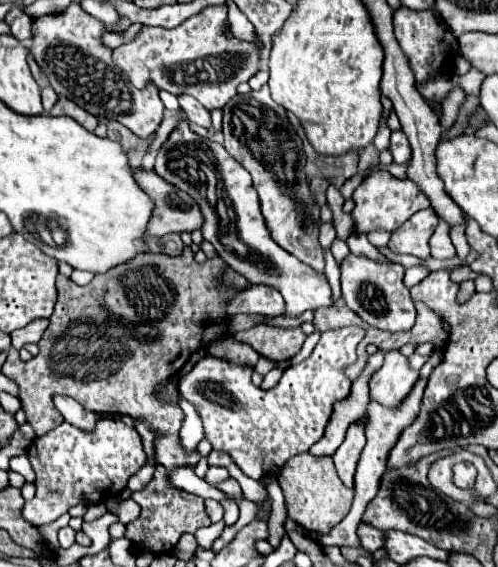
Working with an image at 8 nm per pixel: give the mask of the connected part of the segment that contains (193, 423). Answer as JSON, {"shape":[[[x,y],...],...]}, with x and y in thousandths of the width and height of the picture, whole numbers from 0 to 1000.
{"shape":[[[361,700],[361,721],[369,725],[369,743],[361,753],[361,781],[365,781],[369,795],[386,799],[394,792],[394,785],[410,774],[406,743],[402,743],[394,721],[378,707],[369,707],[365,700]]]}

